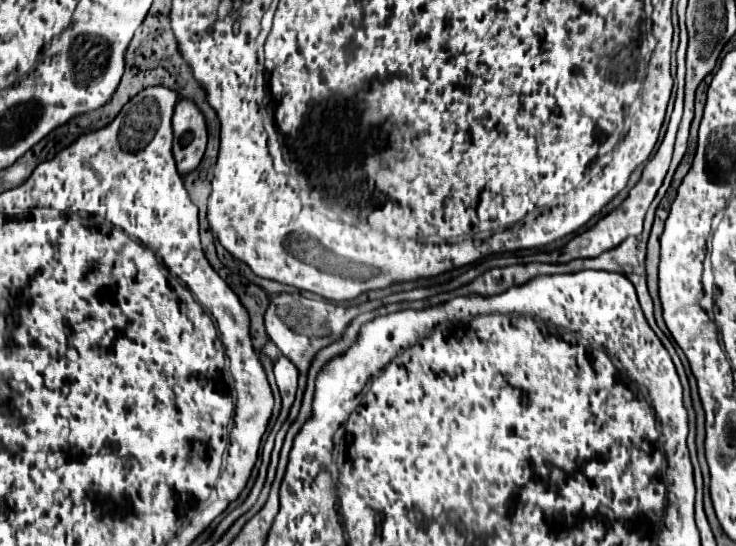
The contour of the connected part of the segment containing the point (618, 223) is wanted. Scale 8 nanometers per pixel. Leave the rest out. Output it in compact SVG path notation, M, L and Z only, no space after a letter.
M670 133L666 135L664 143L660 145L660 151L656 151L656 155L646 163L644 167L644 173L642 173L642 179L638 181L638 185L630 191L628 199L616 209L612 211L610 215L602 217L592 229L576 235L566 247L558 249L558 251L552 251L552 253L536 253L536 255L528 255L528 257L516 257L514 263L530 263L530 261L542 261L542 263L568 263L576 257L598 257L600 253L608 251L608 249L614 249L616 245L620 245L626 237L630 235L640 235L642 233L642 221L644 221L644 215L656 195L656 191L660 189L664 177L666 177L666 171L670 167L670 161L672 161L672 149L666 149L666 147L672 147L672 141L670 141Z

